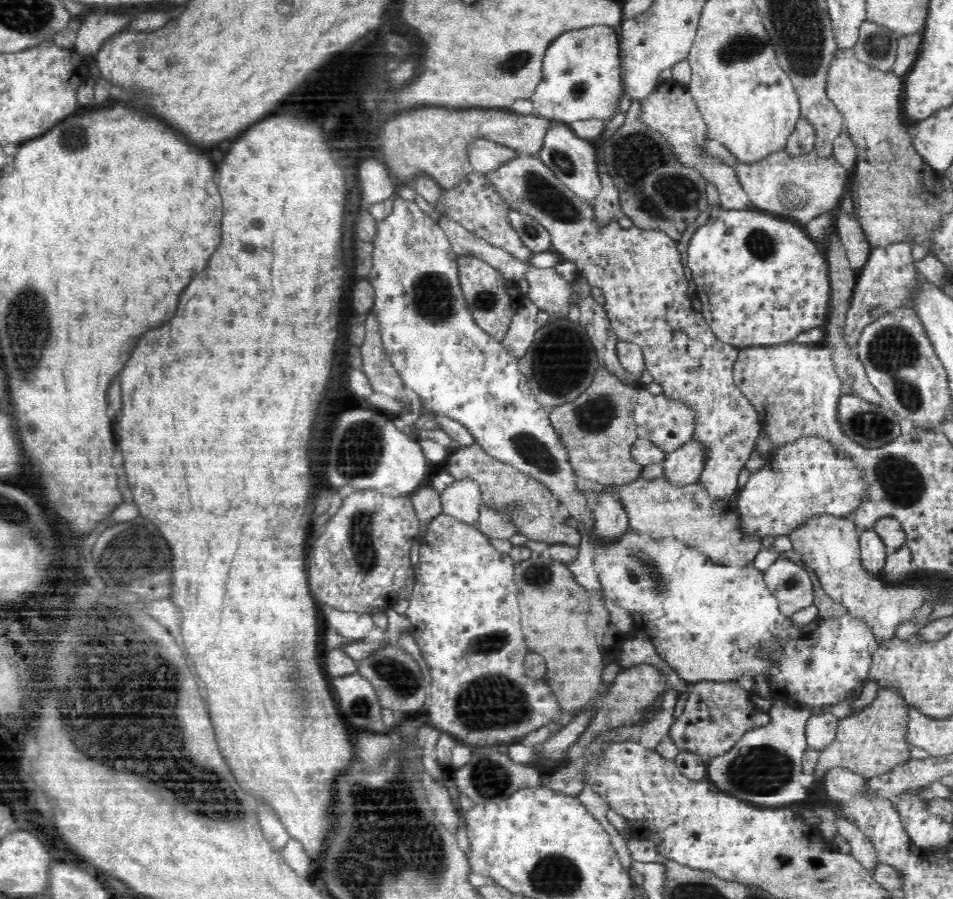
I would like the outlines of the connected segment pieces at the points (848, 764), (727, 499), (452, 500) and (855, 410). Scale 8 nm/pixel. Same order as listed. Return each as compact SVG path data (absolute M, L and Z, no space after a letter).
M884 689L866 709L840 719L834 742L821 750L813 772L815 780L822 780L822 776L834 766L847 768L868 779L886 774L888 770L908 762L911 759L910 746L905 739L908 709L904 699L893 693L892 689Z
M641 477L631 485L618 486L618 492L626 507L630 528L648 532L653 539L679 539L688 547L702 551L714 563L746 567L763 548L763 538L755 532L746 532L743 526L738 491L716 498L699 482L676 486L666 478L646 480Z
M455 479L441 492L443 513L470 526L479 525L482 493L474 479Z
M844 393L839 402L844 434L865 448L881 448L901 436L900 419L893 410Z

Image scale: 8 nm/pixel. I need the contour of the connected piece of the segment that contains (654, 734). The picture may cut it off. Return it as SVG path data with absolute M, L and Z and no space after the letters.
M667 688L666 693L658 702L656 714L646 723L642 724L639 743L647 749L655 749L658 743L668 736L671 726L674 724L675 706L681 694L676 689Z

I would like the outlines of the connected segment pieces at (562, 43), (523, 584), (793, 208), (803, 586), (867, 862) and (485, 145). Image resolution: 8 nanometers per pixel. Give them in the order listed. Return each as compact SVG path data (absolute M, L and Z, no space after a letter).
M588 26L584 29L568 30L550 42L543 58L543 78L532 93L532 114L549 121L571 122L584 119L610 119L619 112L619 102L625 95L623 86L622 58L620 58L620 39L614 27Z
M545 555L521 561L513 577L528 650L544 657L547 666L543 683L552 689L565 713L581 711L598 696L603 685L601 674L606 667L602 661L604 652L596 644L588 624L590 596L576 582L567 564Z
M712 138L705 140L703 154L732 167L758 211L770 212L772 216L778 214L782 219L788 218L800 226L811 222L825 211L836 210L845 202L844 192L849 171L842 168L841 163L833 156L822 158L816 152L808 152L806 156L790 156L784 148L762 161L746 164L738 161L724 145Z
M783 558L763 571L771 594L778 599L779 612L791 617L794 613L812 606L814 588L812 580L801 563Z
M845 818L836 819L837 834L843 836L851 846L850 854L867 870L873 872L877 861L876 849L870 844L864 833Z
M485 138L469 142L466 153L469 155L469 163L473 166L473 170L484 174L517 155L514 149Z

